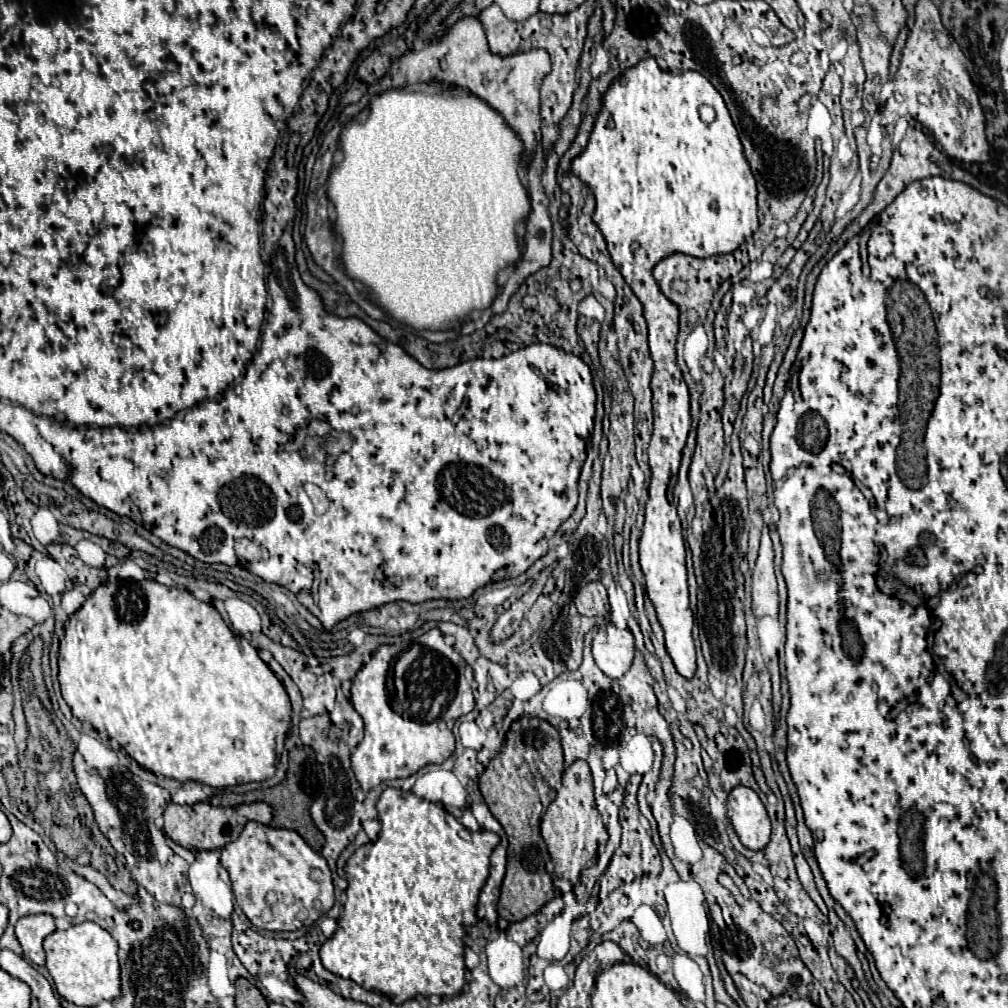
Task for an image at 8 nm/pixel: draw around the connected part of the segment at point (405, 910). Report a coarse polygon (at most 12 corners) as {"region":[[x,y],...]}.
{"region":[[390,788],[320,948],[394,1004],[464,986],[500,838]]}

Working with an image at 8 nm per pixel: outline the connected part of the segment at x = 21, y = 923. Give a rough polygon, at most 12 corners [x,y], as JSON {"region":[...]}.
{"region":[[48,914],[20,918],[16,936],[24,954],[44,966],[42,942],[56,930]]}

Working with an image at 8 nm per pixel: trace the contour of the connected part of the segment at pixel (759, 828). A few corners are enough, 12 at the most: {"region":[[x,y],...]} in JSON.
{"region":[[736,786],[728,818],[750,850],[770,840],[770,818],[758,794]]}

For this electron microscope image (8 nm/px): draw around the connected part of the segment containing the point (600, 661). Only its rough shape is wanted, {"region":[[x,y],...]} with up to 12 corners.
{"region":[[600,626],[592,640],[598,668],[620,678],[634,656],[628,628]]}

